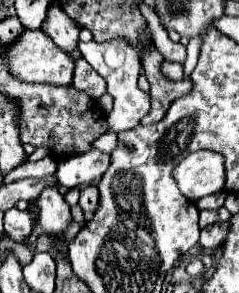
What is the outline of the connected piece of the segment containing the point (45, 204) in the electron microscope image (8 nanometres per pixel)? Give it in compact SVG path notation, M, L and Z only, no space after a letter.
M45 188L41 196L37 198L39 204L39 220L35 224L32 233L29 236L28 246L35 252L37 236L49 234L49 236L63 236L65 230L69 228L73 216L71 208L65 202L65 198L57 192L57 188Z

